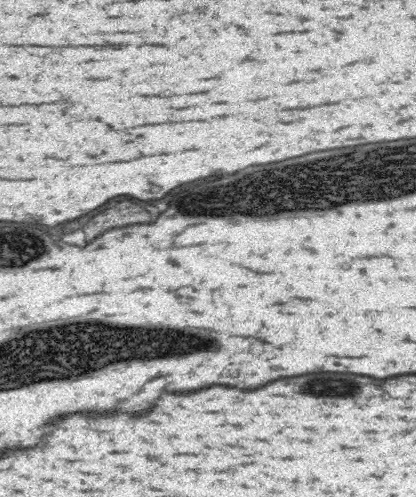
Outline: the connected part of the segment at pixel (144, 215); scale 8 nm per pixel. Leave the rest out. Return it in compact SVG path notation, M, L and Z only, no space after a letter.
M111 202L111 206L103 206L99 214L91 214L91 220L83 226L83 232L87 236L87 242L91 242L105 230L131 226L131 222L153 222L153 216L149 216L149 212L135 202Z

